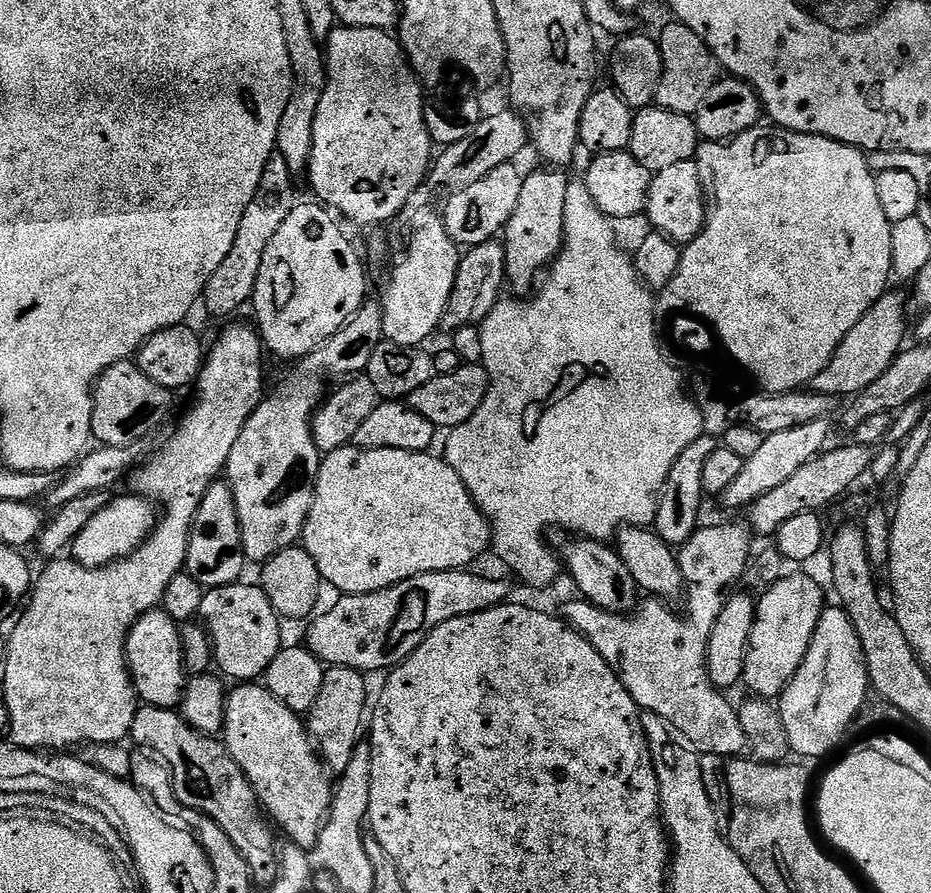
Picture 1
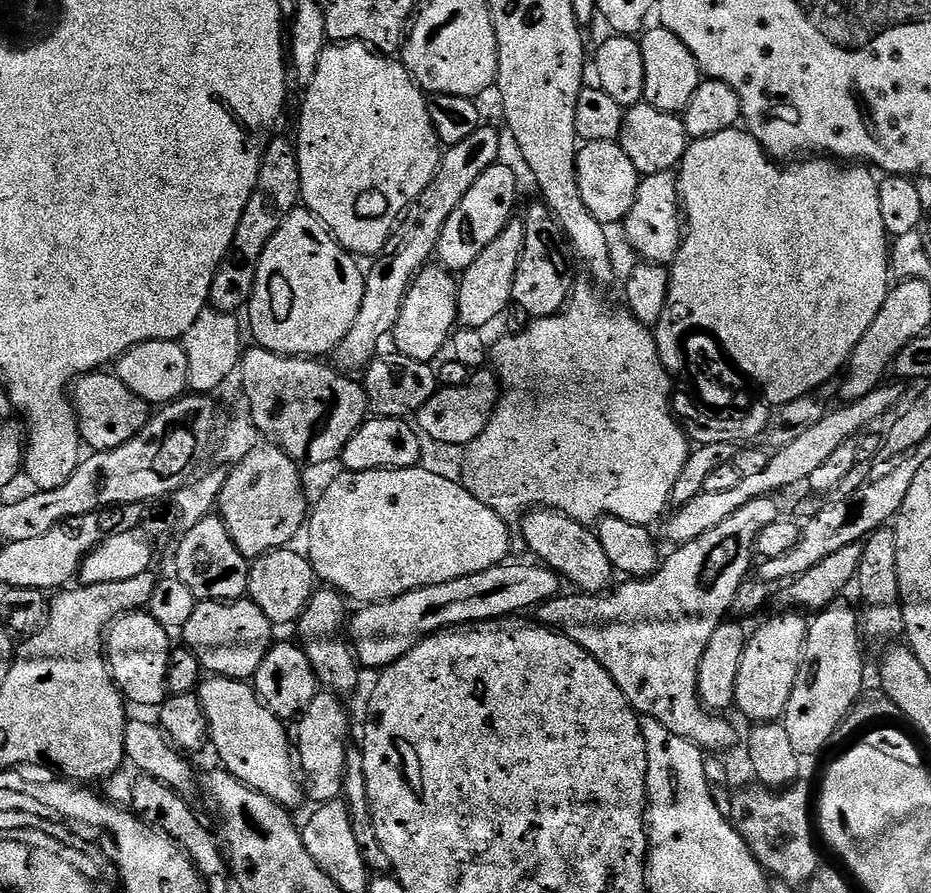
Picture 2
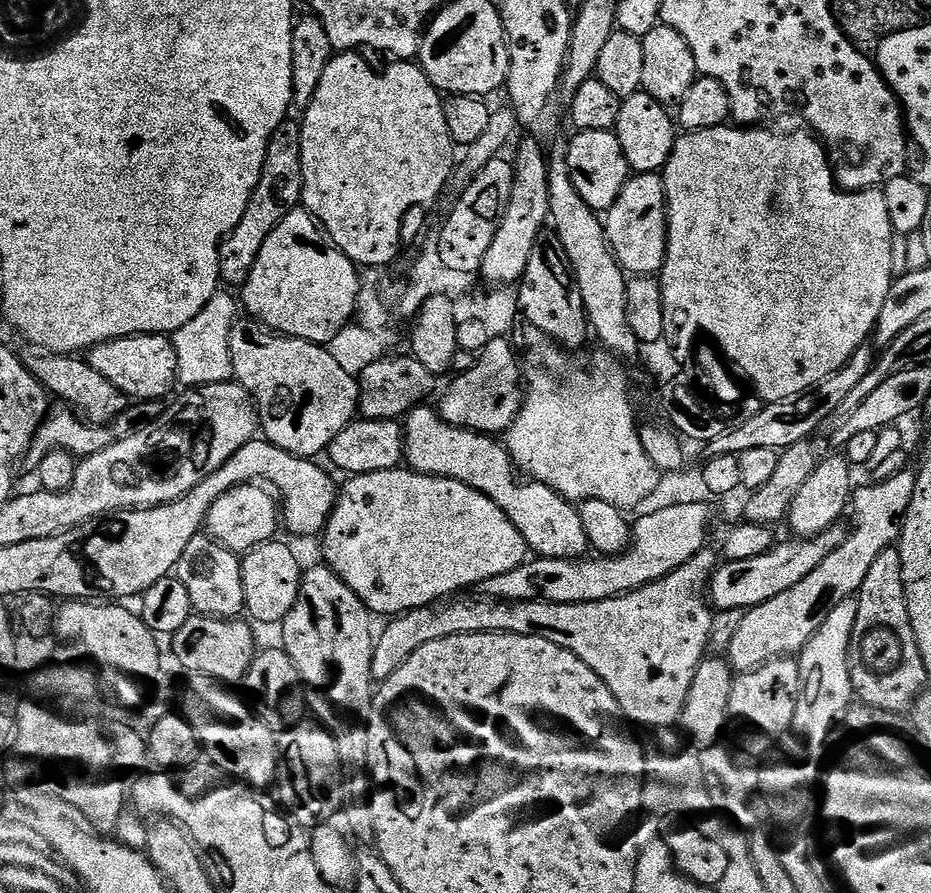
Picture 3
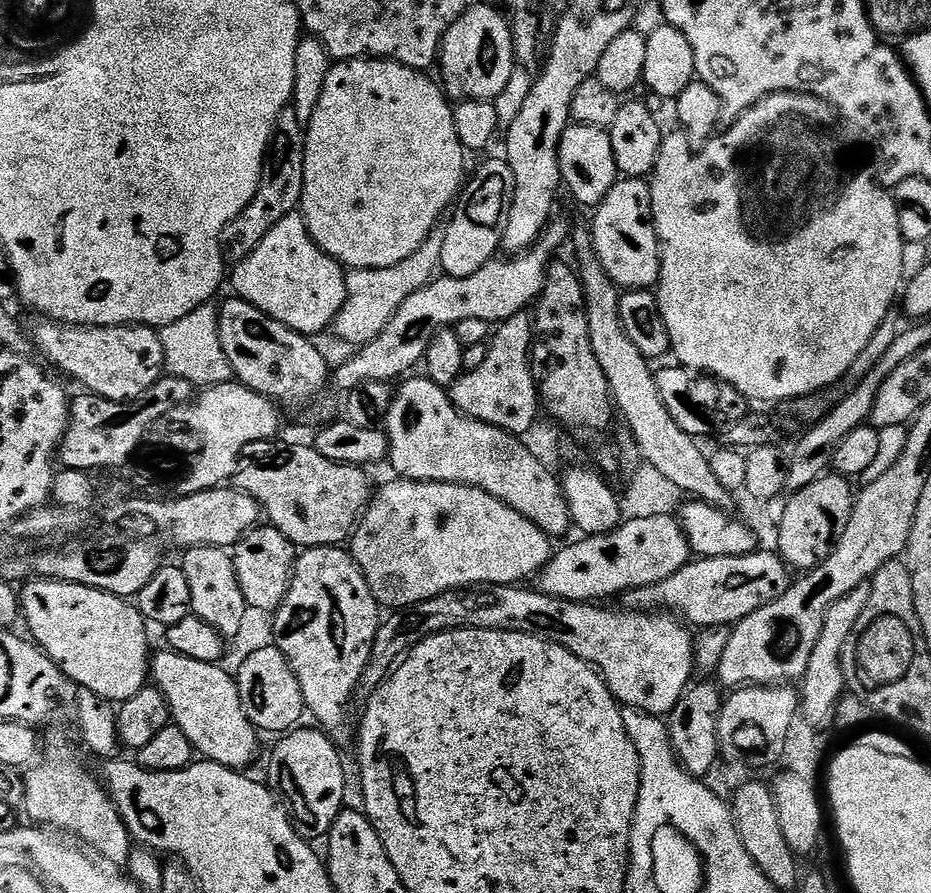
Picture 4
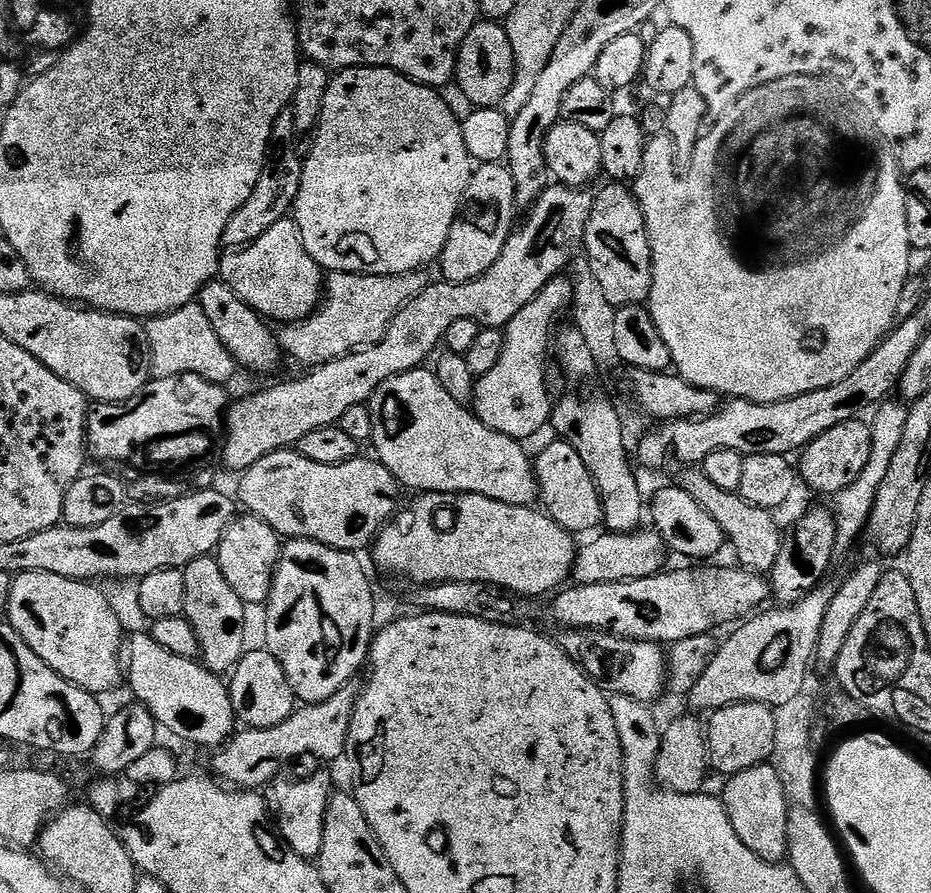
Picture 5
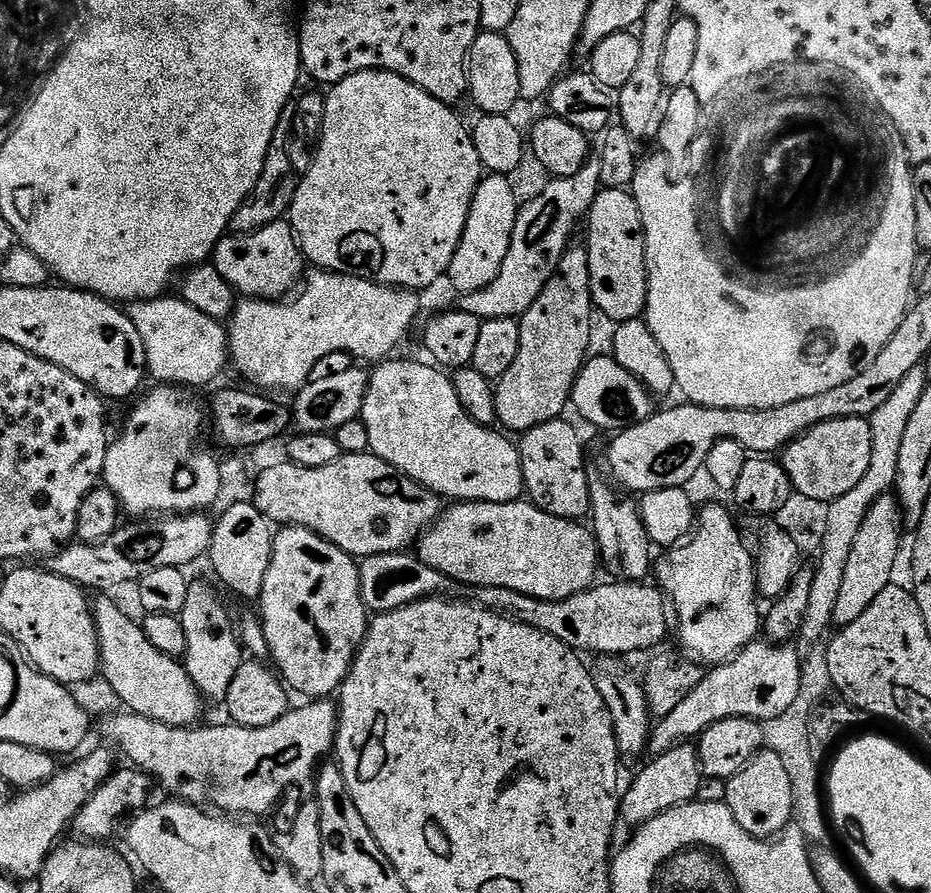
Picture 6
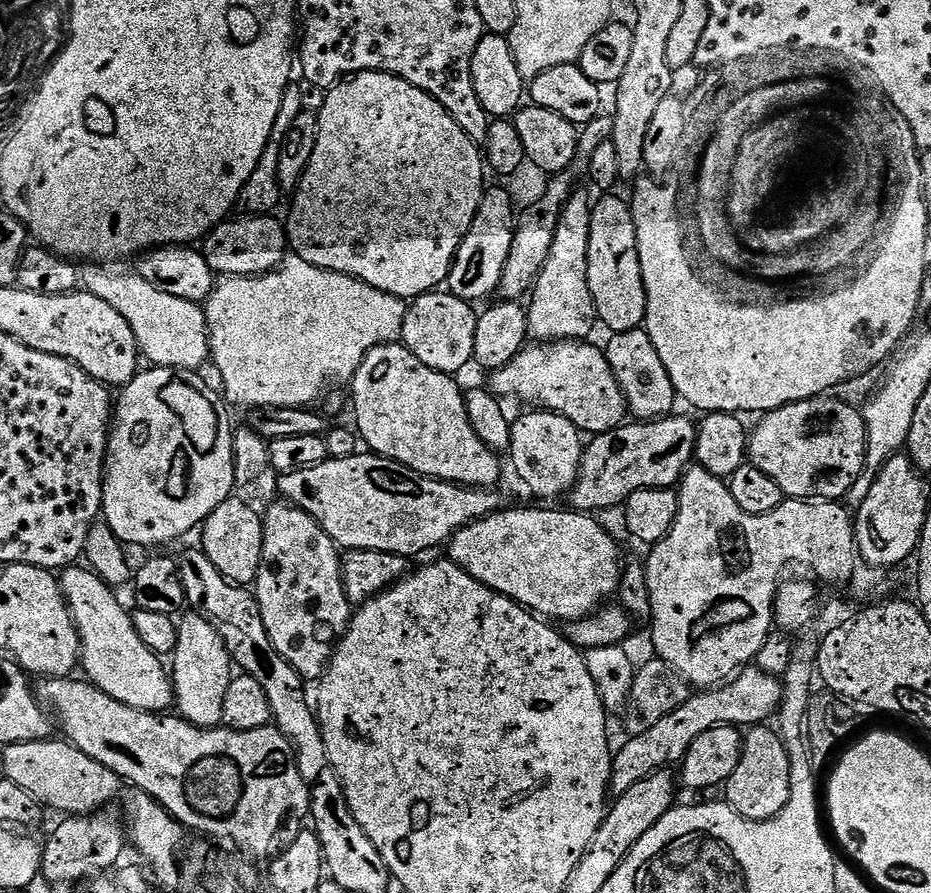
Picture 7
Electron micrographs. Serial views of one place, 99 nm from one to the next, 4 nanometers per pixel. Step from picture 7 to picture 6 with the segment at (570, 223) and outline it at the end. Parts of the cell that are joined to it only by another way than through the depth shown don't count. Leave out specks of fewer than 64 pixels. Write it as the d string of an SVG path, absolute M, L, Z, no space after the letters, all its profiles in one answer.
M576 242L565 250L556 273L552 275L550 282L546 282L534 306L530 306L530 310L519 317L522 342L518 346L518 358L514 358L510 370L506 370L506 374L495 381L496 418L501 425L505 424L503 427L509 433L523 434L534 426L542 426L542 422L559 420L565 415L564 407L569 407L576 376L590 356L588 347L592 344L592 316L594 317L594 305L590 290L590 258L587 247Z

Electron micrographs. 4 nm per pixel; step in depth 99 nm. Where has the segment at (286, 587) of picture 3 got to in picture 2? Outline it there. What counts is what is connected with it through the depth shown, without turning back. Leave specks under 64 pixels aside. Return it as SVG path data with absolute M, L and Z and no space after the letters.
M295 547L276 548L264 556L251 561L248 569L247 599L252 600L273 626L295 625L306 610L310 598L318 590L318 577L312 568L312 561L303 551L295 552Z

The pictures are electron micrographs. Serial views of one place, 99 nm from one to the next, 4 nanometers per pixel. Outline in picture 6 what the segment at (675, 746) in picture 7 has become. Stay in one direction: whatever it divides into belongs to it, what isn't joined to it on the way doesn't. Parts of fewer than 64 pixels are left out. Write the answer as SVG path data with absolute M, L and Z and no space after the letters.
M750 643L732 660L715 665L675 710L659 717L648 737L647 751L652 756L661 756L681 742L700 737L706 729L714 726L714 722L729 720L732 716L767 722L786 713L798 698L801 653L796 653L792 646L760 643Z

